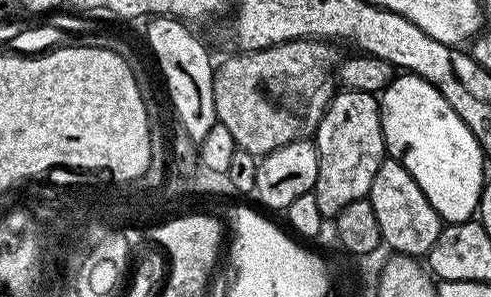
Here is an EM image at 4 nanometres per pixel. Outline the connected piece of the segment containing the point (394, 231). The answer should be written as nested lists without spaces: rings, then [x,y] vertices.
[[[390,157],[384,158],[381,169],[377,169],[377,177],[373,177],[369,198],[373,213],[377,213],[377,225],[381,229],[383,243],[391,246],[392,252],[423,257],[433,249],[445,224],[433,205],[429,205],[417,181],[413,181],[413,177],[398,161]]]

